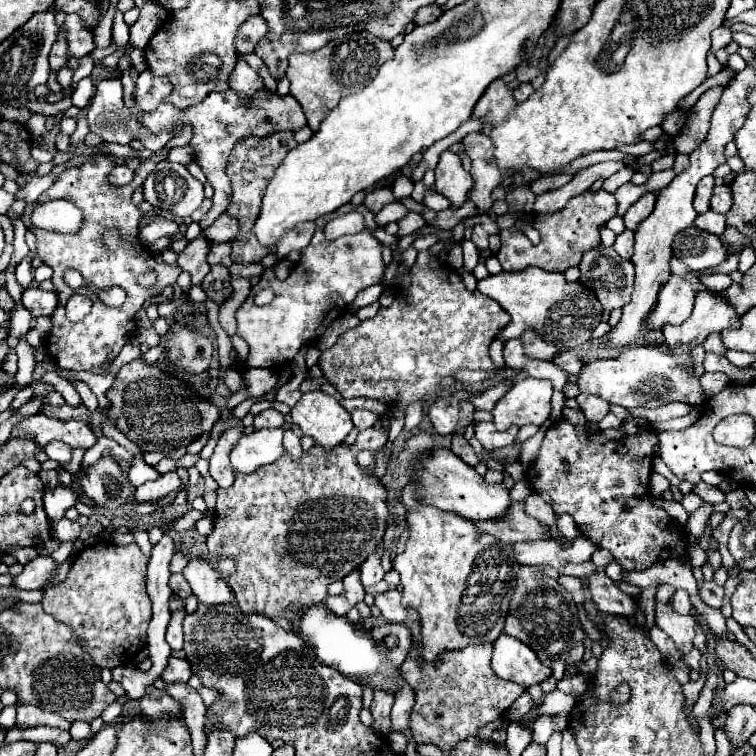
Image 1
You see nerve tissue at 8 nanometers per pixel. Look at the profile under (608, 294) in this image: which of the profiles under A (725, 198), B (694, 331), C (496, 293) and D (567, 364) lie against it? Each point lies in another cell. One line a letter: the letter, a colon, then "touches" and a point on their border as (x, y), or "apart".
A: apart
B: apart
C: touches (593, 292)
D: apart

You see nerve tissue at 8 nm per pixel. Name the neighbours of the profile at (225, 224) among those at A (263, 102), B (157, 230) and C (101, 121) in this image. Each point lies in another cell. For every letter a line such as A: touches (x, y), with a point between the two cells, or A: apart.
A: touches (213, 221)
B: apart
C: apart

